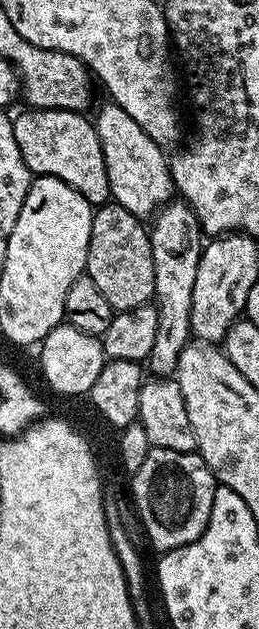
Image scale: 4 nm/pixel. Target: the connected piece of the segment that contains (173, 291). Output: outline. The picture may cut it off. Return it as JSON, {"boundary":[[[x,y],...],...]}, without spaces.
{"boundary":[[[171,200],[158,211],[153,219],[154,226],[149,227],[152,244],[152,260],[154,261],[154,298],[158,308],[156,324],[156,340],[152,343],[152,352],[148,359],[148,370],[154,376],[170,376],[177,371],[180,352],[191,341],[190,326],[194,324],[194,289],[196,288],[196,268],[202,259],[204,235],[194,209],[182,200]]]}

